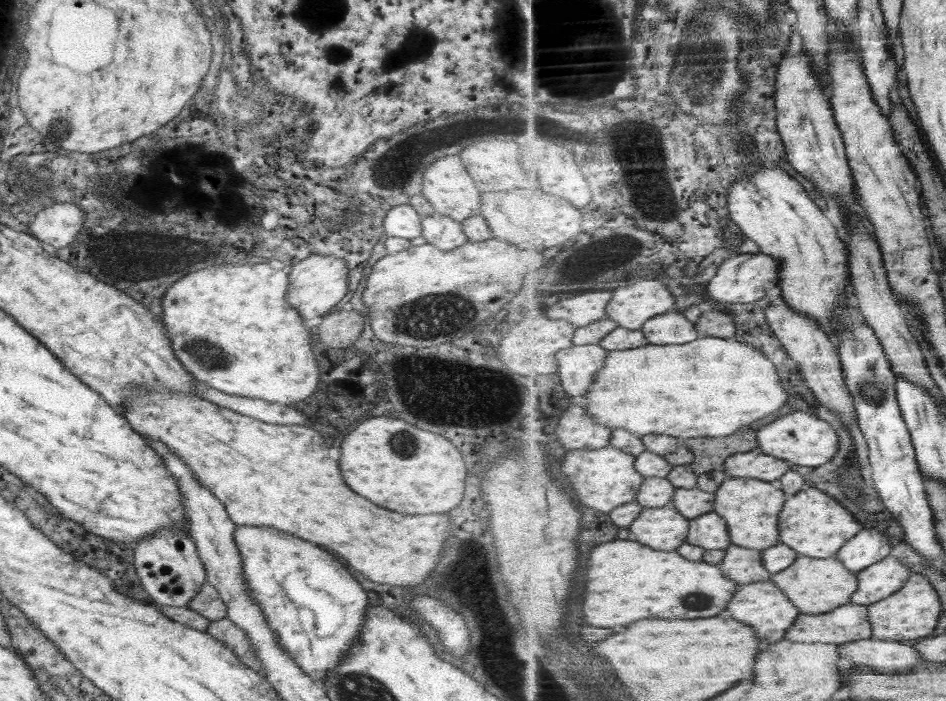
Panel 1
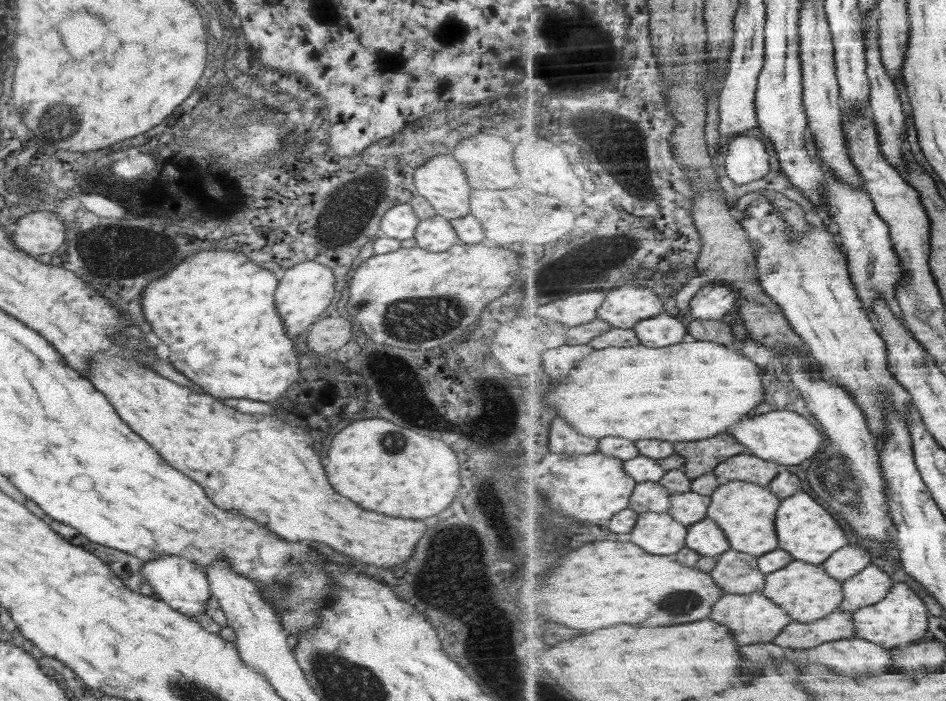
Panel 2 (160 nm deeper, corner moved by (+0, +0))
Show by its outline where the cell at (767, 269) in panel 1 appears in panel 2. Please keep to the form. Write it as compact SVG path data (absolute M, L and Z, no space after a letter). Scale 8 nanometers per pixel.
M707 282L703 290L693 300L690 315L685 318L688 322L689 320L698 320L700 318L704 320L723 320L728 313L736 308L740 297L741 292L732 288L729 284L711 284Z

